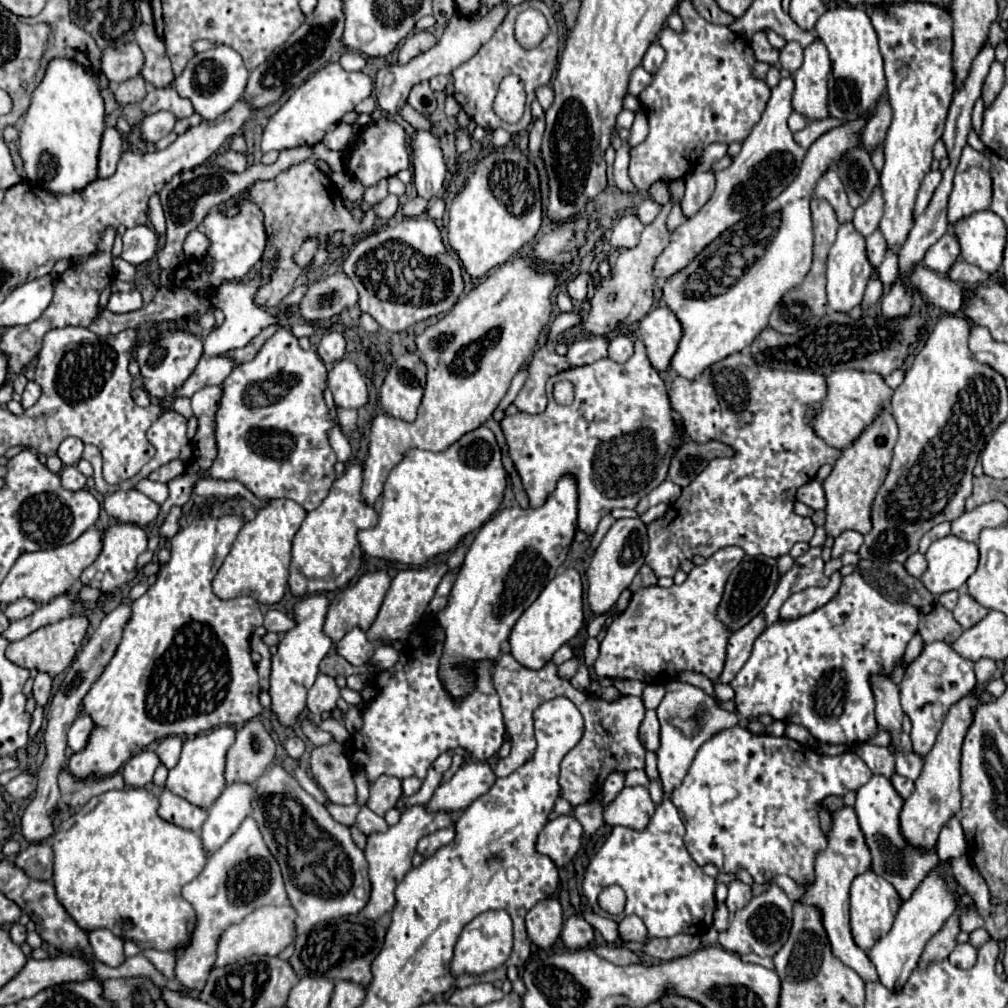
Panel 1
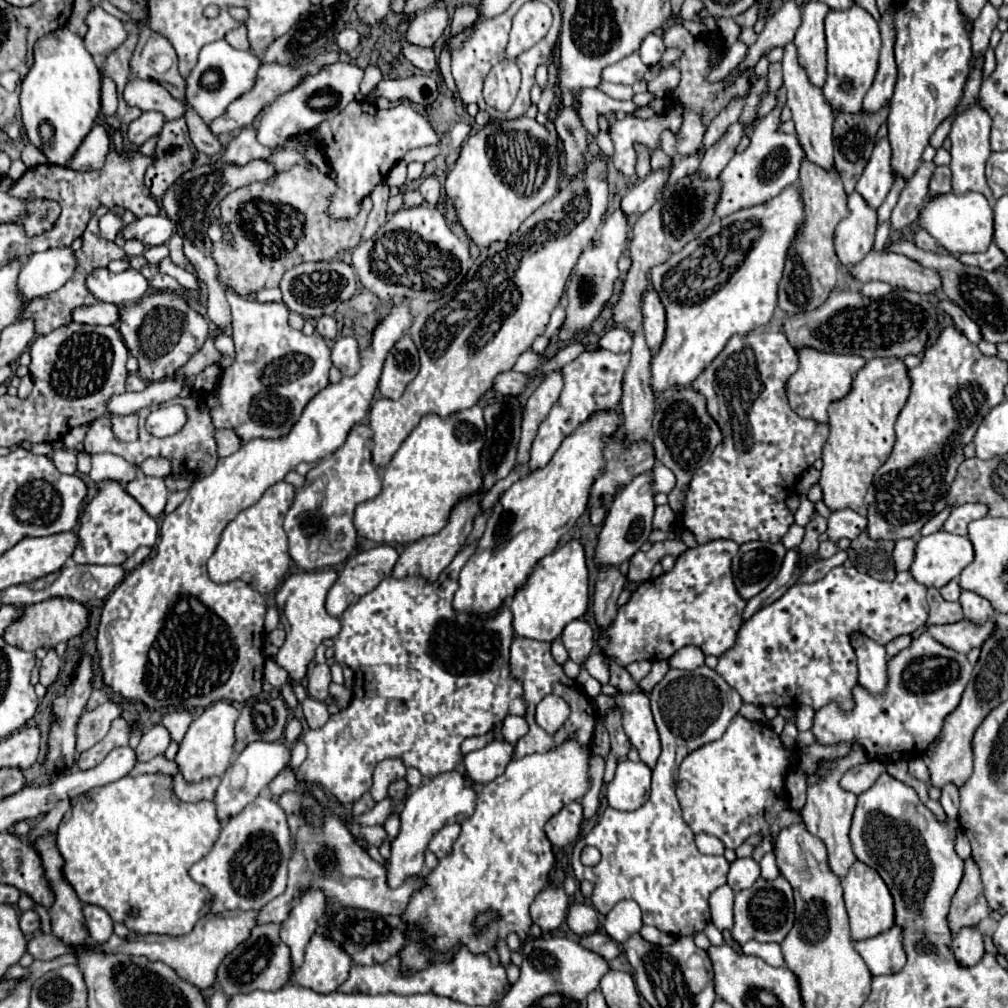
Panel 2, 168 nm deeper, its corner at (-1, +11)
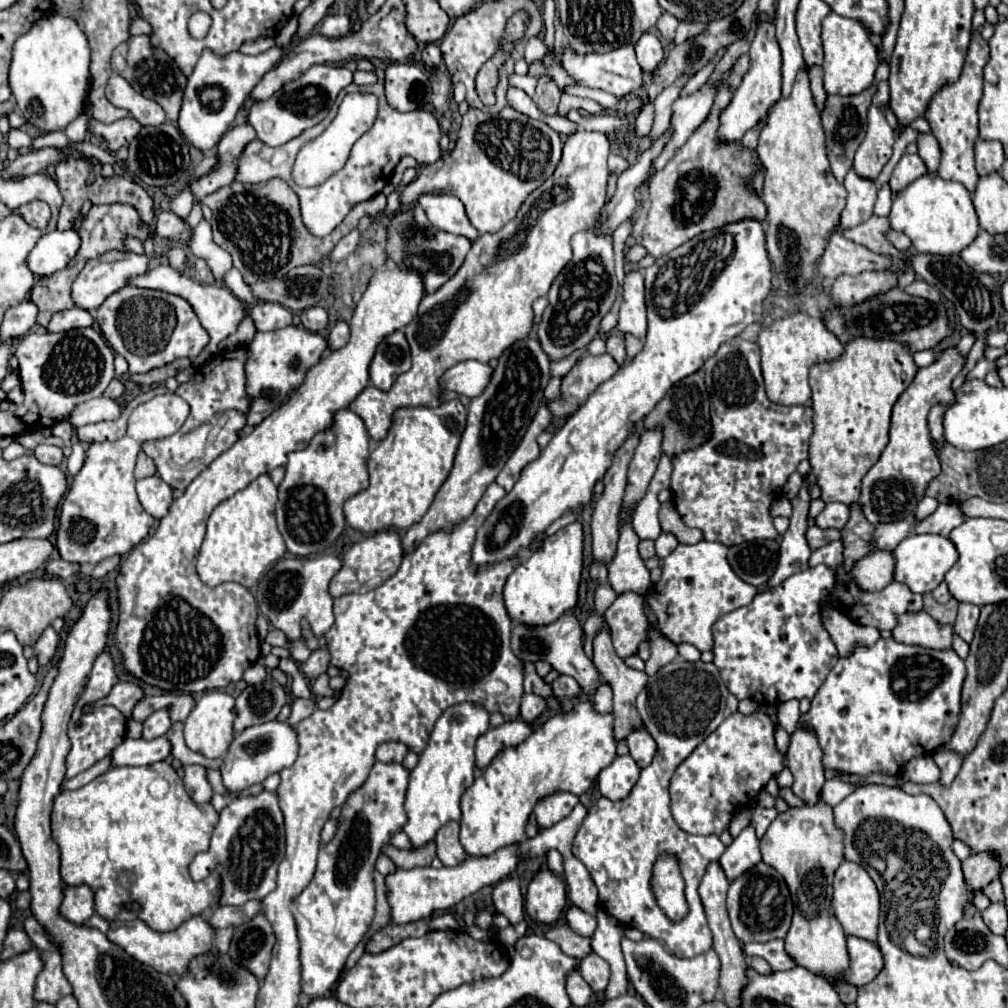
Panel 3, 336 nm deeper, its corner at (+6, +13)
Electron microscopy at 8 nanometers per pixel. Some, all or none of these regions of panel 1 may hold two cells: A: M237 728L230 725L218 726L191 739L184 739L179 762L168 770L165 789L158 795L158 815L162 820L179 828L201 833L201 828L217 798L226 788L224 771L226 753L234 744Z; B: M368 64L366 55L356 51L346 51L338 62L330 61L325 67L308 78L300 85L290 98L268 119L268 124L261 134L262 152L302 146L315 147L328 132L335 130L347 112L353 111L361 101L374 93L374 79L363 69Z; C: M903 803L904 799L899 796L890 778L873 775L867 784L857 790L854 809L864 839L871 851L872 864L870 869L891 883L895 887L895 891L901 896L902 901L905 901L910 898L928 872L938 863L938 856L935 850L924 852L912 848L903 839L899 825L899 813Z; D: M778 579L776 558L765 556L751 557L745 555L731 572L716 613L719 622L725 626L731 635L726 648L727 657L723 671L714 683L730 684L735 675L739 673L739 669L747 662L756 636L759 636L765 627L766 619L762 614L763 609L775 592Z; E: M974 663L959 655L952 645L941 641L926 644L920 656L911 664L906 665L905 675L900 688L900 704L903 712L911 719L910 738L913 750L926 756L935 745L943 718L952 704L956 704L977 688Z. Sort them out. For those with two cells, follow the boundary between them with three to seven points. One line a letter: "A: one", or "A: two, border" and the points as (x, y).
A: two, border (165, 789), (184, 797), (198, 807), (205, 807), (207, 809)
B: two, border (338, 62), (349, 71), (362, 71)
C: one
D: two, border (761, 613), (758, 613), (731, 634)
E: one

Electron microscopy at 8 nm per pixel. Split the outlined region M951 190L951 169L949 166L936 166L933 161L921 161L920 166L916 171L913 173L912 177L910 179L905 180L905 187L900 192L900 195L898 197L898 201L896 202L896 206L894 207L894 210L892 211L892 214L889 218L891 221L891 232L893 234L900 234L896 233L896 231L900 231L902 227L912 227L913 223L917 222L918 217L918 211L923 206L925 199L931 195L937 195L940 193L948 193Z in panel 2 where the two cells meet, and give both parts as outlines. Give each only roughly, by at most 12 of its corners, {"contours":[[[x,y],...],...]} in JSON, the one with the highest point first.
{"contours":[[[921,161],[905,180],[889,218],[891,232],[910,228],[928,197],[937,166]],[[937,166],[928,197],[951,190],[951,169]]]}

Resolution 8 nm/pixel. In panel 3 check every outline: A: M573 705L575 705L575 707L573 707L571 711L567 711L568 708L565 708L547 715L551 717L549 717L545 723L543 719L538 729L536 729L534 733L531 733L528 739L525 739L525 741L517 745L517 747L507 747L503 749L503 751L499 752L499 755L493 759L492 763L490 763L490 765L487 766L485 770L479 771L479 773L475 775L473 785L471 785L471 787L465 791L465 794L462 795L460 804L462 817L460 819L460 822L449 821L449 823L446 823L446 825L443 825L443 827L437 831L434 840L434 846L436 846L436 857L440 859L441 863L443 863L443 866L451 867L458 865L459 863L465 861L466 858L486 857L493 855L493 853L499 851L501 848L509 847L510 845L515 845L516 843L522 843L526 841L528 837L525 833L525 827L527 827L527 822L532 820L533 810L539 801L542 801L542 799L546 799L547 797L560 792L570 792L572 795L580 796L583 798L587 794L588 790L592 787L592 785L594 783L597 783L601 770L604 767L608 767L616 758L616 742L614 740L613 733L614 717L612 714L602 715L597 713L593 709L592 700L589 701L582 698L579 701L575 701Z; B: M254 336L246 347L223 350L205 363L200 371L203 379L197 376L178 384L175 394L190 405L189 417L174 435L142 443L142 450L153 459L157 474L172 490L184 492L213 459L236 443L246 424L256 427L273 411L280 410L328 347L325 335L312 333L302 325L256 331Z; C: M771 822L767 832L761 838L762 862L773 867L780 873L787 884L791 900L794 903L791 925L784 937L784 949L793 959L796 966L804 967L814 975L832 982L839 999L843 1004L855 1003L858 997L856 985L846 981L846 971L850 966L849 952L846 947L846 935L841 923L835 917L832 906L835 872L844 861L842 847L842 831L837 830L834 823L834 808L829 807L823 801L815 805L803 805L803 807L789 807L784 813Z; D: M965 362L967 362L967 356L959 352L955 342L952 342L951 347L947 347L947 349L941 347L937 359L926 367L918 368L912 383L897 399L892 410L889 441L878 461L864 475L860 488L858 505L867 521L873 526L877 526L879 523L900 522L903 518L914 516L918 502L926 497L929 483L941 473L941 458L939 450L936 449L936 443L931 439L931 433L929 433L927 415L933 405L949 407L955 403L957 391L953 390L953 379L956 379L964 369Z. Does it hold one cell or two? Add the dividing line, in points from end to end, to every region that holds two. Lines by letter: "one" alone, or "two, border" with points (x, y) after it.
A: two, border (460, 822), (458, 839), (468, 857)
B: two, border (245, 347), (246, 357), (243, 364), (244, 389), (249, 399), (245, 415), (246, 423)
C: one
D: one

